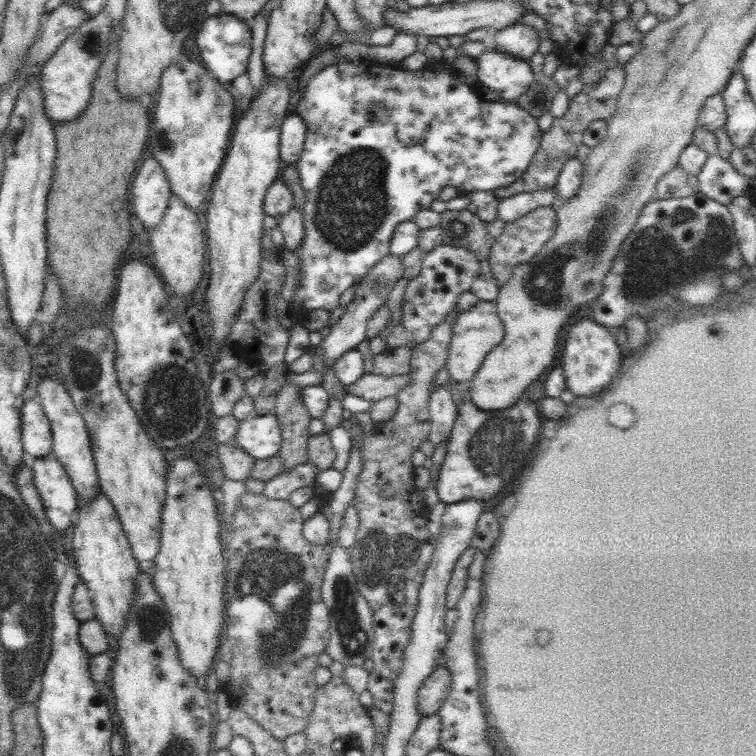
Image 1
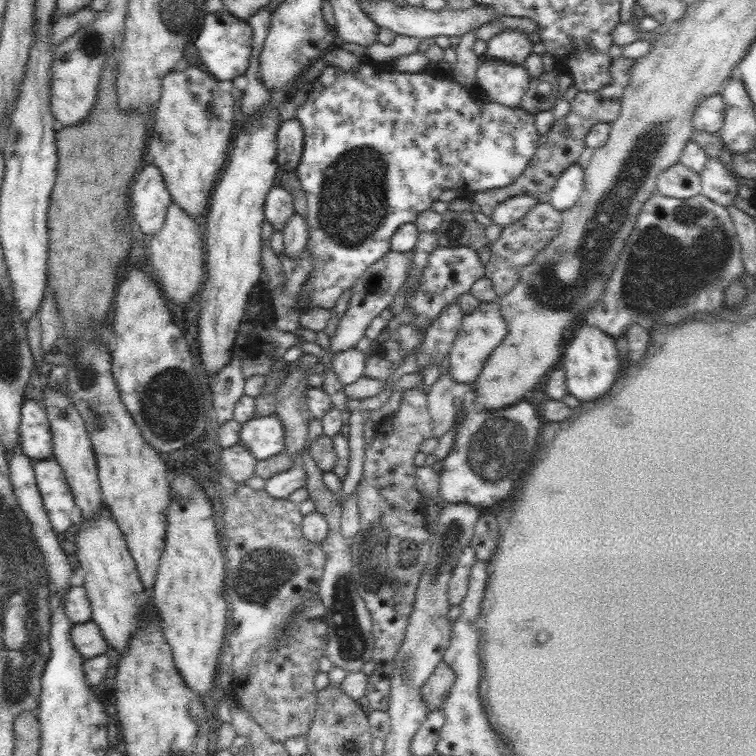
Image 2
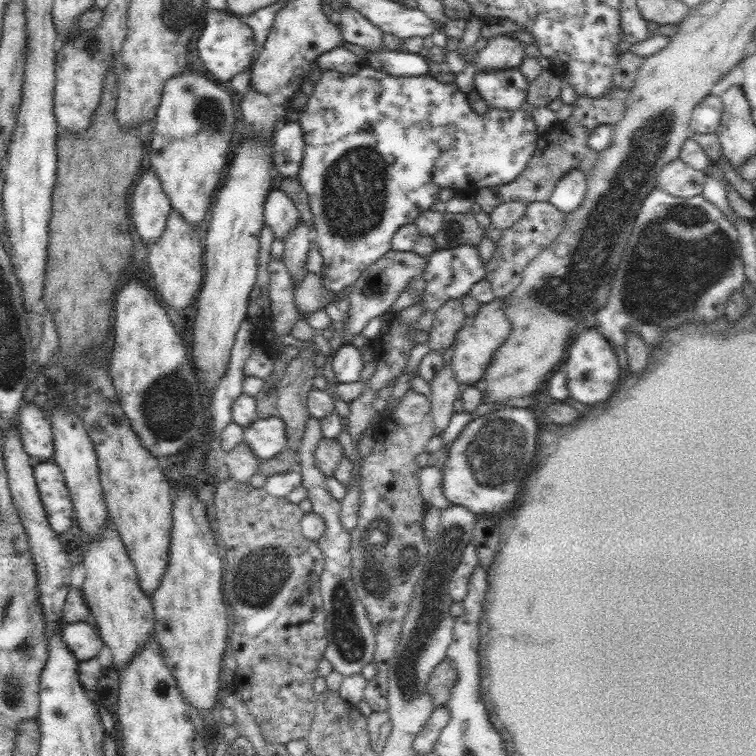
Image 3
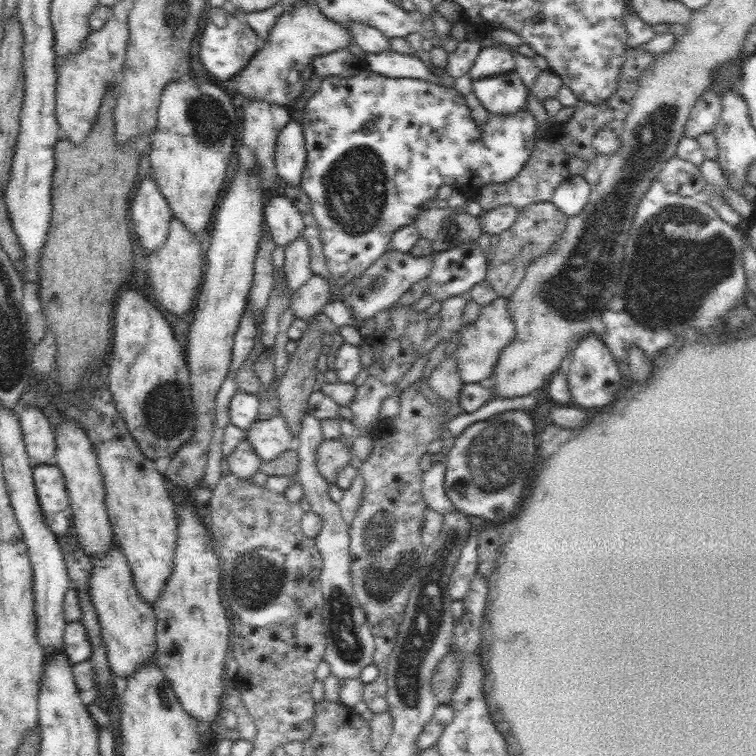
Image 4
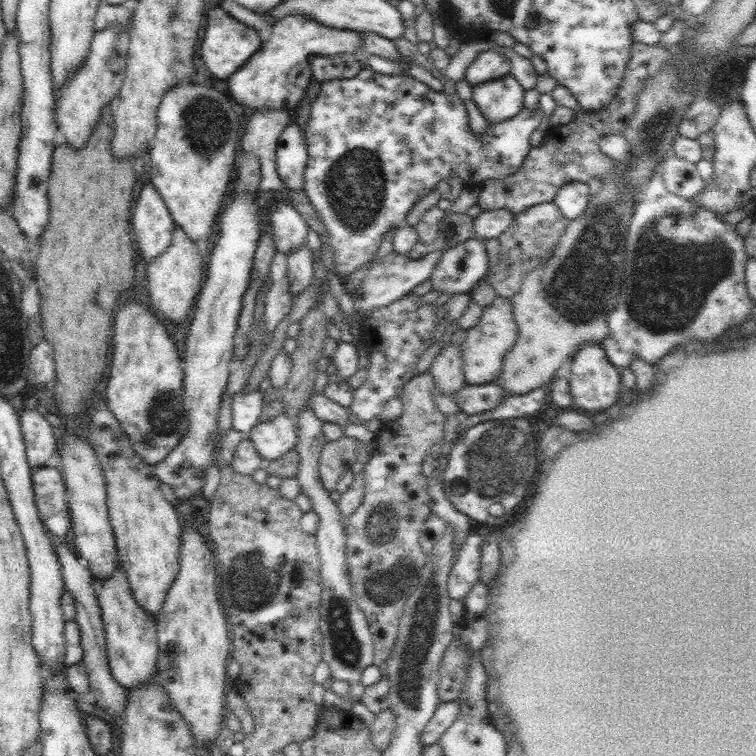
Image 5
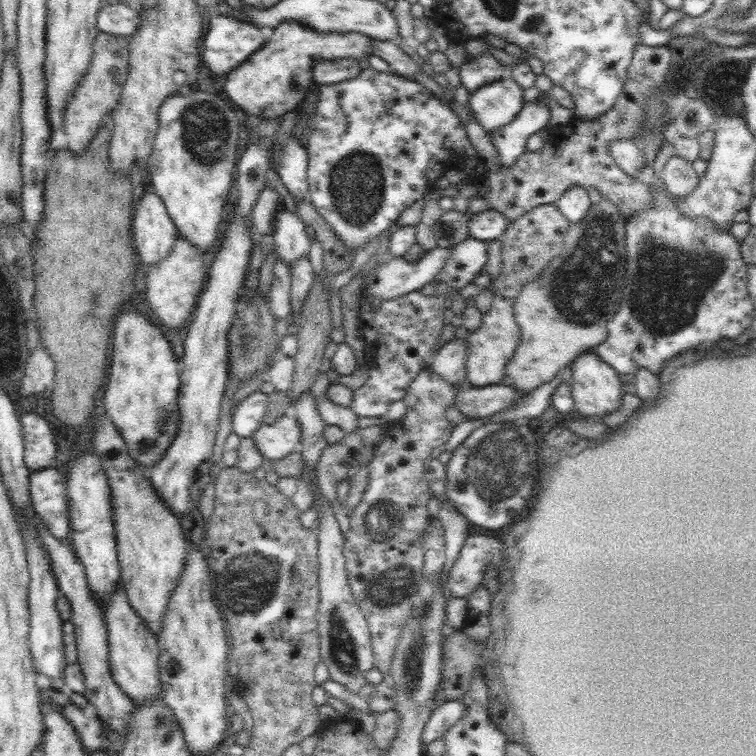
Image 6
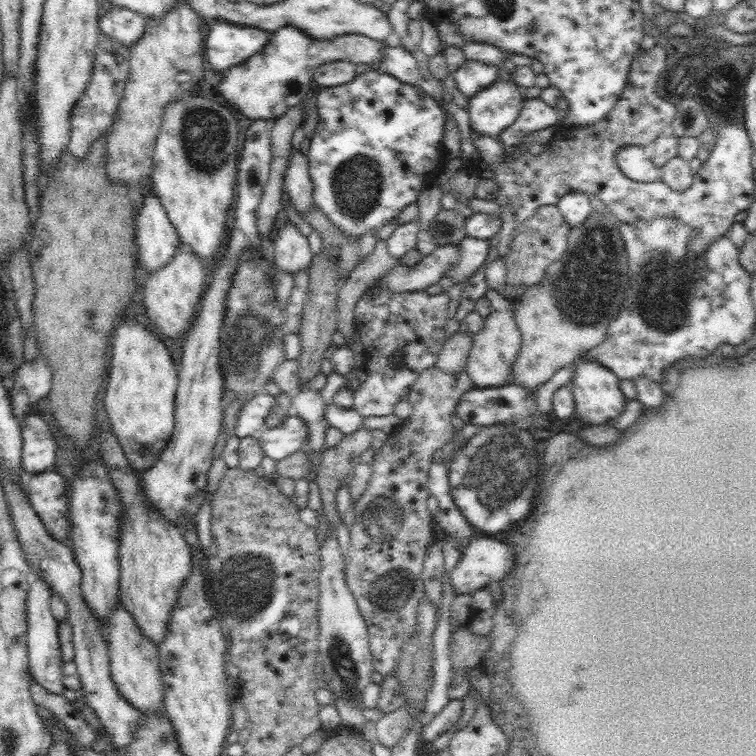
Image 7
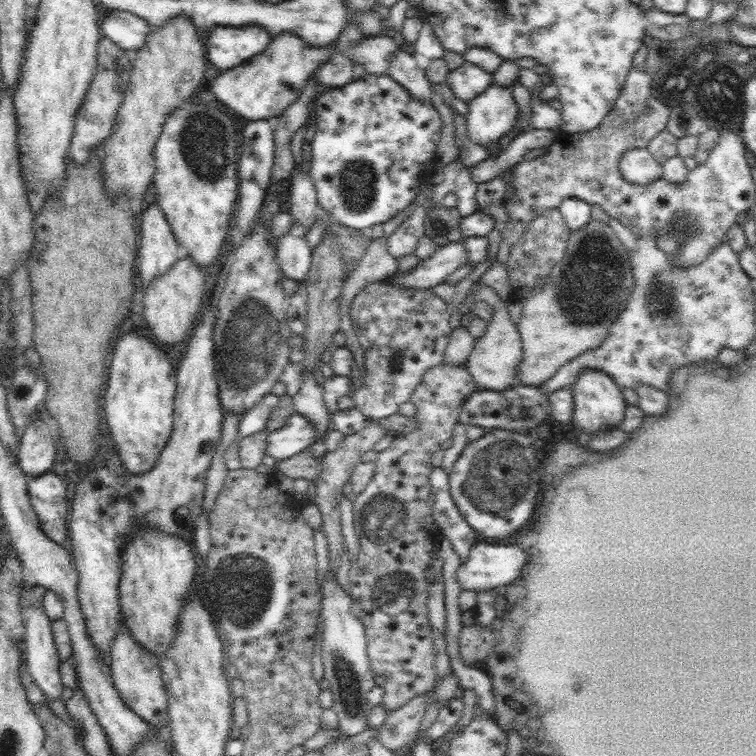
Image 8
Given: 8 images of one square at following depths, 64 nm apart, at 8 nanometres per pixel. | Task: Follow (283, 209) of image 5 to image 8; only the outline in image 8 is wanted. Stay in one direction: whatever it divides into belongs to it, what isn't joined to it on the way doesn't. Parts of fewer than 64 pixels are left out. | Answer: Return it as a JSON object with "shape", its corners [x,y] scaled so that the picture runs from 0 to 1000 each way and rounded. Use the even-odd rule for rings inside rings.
{"shape":[[[376,310],[364,317],[365,343],[378,368],[402,372],[413,348],[414,329],[403,315]]]}

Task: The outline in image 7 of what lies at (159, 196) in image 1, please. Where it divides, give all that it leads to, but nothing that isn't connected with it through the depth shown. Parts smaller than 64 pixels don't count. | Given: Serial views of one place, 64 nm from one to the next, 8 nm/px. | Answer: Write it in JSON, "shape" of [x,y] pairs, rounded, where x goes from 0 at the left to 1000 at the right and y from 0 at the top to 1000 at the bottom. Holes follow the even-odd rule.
{"shape":[[[193,259],[181,263],[179,278],[179,320],[183,328],[181,345],[188,351],[189,362],[208,360],[222,347],[228,345],[235,325],[239,324],[238,312],[225,295],[217,272],[206,259]]]}

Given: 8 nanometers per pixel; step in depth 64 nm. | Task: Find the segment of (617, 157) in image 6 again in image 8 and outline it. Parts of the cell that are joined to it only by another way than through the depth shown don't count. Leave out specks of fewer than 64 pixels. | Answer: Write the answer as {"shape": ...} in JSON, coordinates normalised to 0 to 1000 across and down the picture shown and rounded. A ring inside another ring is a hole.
{"shape":[[[835,196],[819,212],[819,224],[825,237],[841,245],[860,245],[869,241],[877,229],[876,217],[866,214],[856,196]]]}

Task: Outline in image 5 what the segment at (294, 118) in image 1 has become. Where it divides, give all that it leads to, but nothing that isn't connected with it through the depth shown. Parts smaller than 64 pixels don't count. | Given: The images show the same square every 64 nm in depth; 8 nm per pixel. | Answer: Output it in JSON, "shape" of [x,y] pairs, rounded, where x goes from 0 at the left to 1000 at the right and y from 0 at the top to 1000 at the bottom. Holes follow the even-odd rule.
{"shape":[[[385,160],[370,179],[364,216],[376,243],[386,251],[402,251],[402,229],[407,200],[398,167]]]}

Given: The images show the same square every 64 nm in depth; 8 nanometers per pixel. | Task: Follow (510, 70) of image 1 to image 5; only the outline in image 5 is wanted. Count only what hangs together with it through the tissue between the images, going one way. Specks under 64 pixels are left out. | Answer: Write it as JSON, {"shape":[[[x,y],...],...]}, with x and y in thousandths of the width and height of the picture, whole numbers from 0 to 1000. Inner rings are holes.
{"shape":[[[680,99],[639,107],[624,115],[624,131],[646,164],[683,153],[692,144],[693,115]]]}

